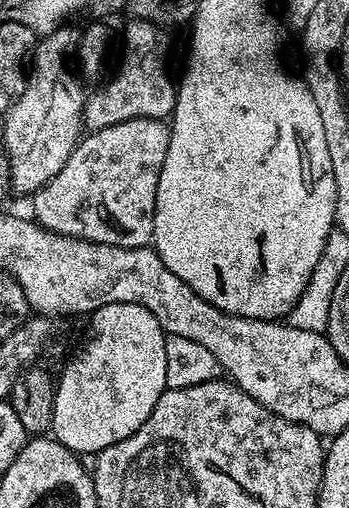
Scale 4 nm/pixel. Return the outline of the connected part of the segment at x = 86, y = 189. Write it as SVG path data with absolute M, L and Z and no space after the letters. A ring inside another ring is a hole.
M137 116L83 135L68 162L64 162L64 170L33 193L33 219L43 228L61 232L64 236L90 238L95 235L93 232L103 232L106 235L103 237L113 238L121 248L147 247L154 238L156 186L160 182L160 170L168 154L169 141L169 123L156 116Z

